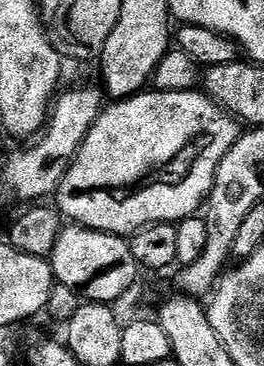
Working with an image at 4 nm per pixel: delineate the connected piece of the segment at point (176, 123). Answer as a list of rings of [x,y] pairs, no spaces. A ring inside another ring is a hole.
[[[147,88],[130,98],[112,101],[100,113],[98,120],[93,124],[93,128],[87,133],[83,143],[79,145],[79,151],[75,154],[75,159],[72,160],[71,167],[67,169],[67,175],[64,176],[63,182],[58,188],[57,209],[68,223],[83,226],[87,230],[100,230],[106,234],[118,234],[120,236],[130,236],[139,230],[144,230],[146,226],[156,226],[162,222],[178,224],[183,219],[200,213],[201,207],[211,196],[219,161],[226,156],[229,148],[233,148],[233,144],[239,139],[240,133],[240,123],[232,118],[227,111],[222,110],[211,98],[207,97],[206,93],[200,92],[198,89],[186,90],[185,92],[161,92],[154,88]]]

